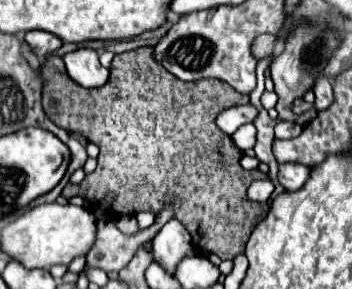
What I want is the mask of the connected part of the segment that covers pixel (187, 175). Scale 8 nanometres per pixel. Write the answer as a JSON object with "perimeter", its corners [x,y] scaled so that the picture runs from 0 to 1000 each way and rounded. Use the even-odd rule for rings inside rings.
{"perimeter":[[[403,159],[352,187],[330,187],[318,208],[318,263],[290,304],[273,304],[273,346],[261,339],[261,311],[233,304],[193,270],[170,194],[142,187],[119,221],[119,263],[131,284],[119,311],[119,367],[136,408],[182,450],[227,457],[250,491],[267,491],[284,512],[273,588],[227,637],[193,637],[176,657],[176,678],[233,678],[239,692],[290,706],[301,671],[318,664],[324,685],[307,727],[324,747],[381,747],[403,727],[432,727],[449,740],[477,692],[494,692],[494,754],[528,782],[545,817],[545,844],[568,872],[614,879],[631,900],[665,900],[676,879],[693,879],[716,796],[761,740],[761,706],[710,699],[699,678],[705,644],[722,623],[756,623],[761,602],[744,602],[739,588],[688,588],[688,519],[665,505],[653,471],[631,464],[608,436],[608,408],[619,388],[631,388],[631,374],[642,381],[665,360],[705,360],[705,332],[653,311],[642,284],[608,270],[511,284],[438,208],[432,180],[438,173],[426,159]]]}

